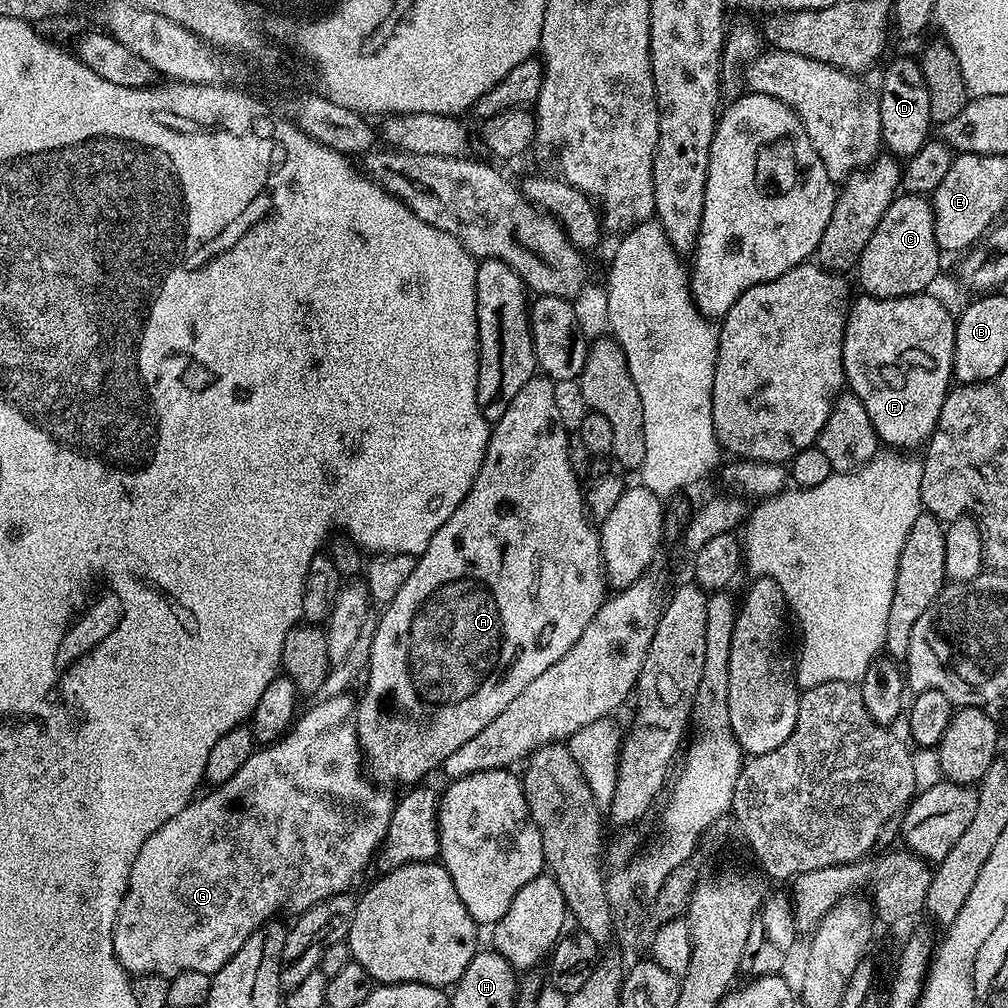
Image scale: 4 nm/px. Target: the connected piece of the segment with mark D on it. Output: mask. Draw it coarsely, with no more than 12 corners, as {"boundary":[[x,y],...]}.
{"boundary":[[900,56],[878,85],[882,144],[918,154],[934,121],[919,59]]}

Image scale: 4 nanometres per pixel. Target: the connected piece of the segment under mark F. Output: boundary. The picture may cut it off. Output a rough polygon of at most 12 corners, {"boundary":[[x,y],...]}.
{"boundary":[[933,294],[851,301],[847,387],[877,441],[919,449],[954,384]]}

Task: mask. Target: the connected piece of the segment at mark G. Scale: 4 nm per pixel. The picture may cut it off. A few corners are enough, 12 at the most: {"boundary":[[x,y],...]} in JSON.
{"boundary":[[351,695],[138,850],[129,974],[207,976],[349,891],[397,801]]}

